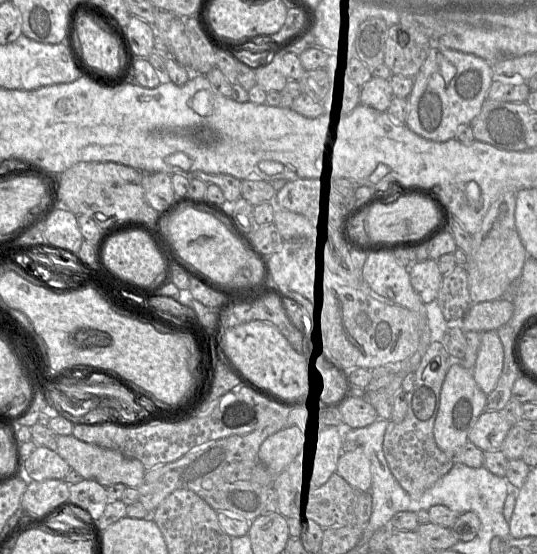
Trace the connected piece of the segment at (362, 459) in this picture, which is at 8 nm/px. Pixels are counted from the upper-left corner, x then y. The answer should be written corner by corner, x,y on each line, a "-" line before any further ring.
363,447
344,451
338,461
336,473
352,487
370,491
372,485
371,461
365,455

